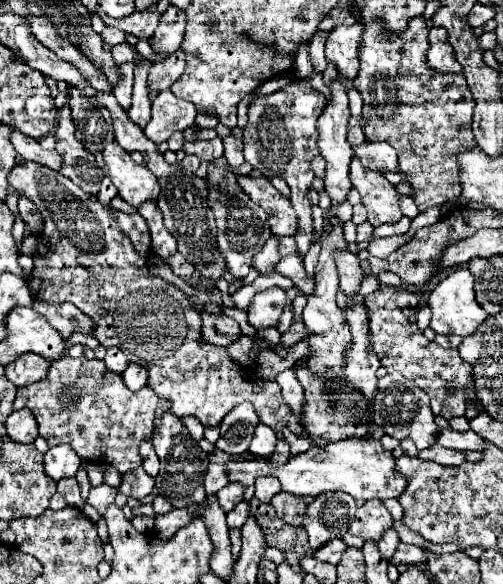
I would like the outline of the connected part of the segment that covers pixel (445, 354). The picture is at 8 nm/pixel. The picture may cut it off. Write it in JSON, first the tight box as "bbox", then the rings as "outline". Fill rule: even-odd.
{"bbox":[366,285,474,419],"outline":[[[380,285],[380,289],[376,289],[366,297],[368,341],[370,341],[368,351],[376,353],[376,357],[388,369],[388,373],[398,371],[406,379],[412,379],[424,393],[428,393],[434,415],[442,415],[446,419],[464,415],[466,387],[470,381],[474,381],[472,365],[464,363],[464,359],[460,359],[456,349],[444,349],[434,341],[428,341],[424,333],[418,329],[418,325],[410,325],[406,315],[400,311],[402,307],[408,305],[418,305],[418,297],[412,295],[408,289],[400,287]],[[448,385],[452,385],[454,391],[450,391]]]}

